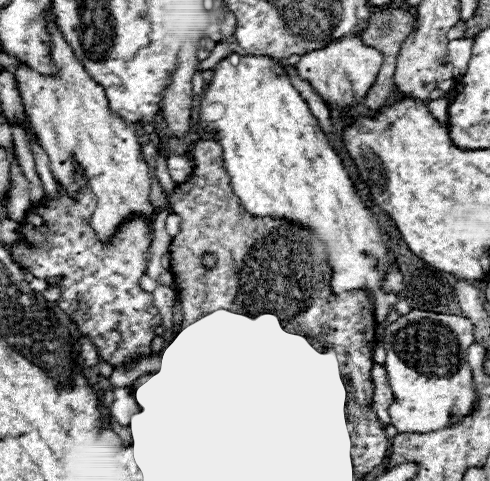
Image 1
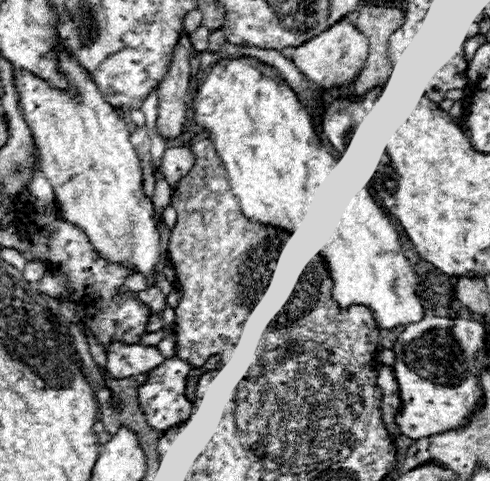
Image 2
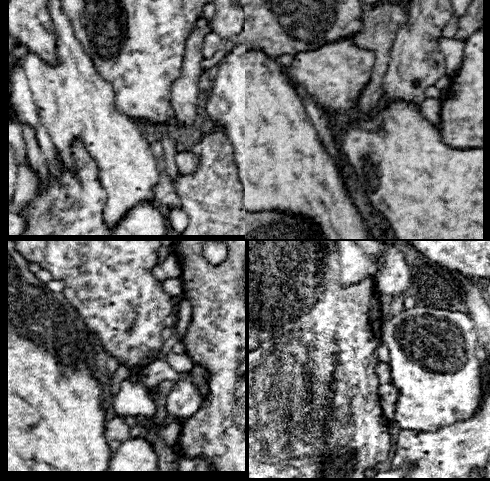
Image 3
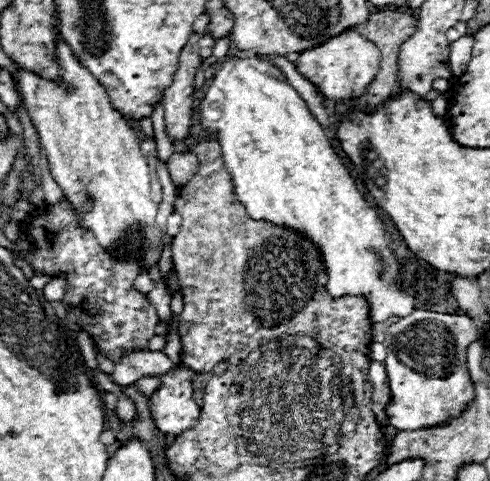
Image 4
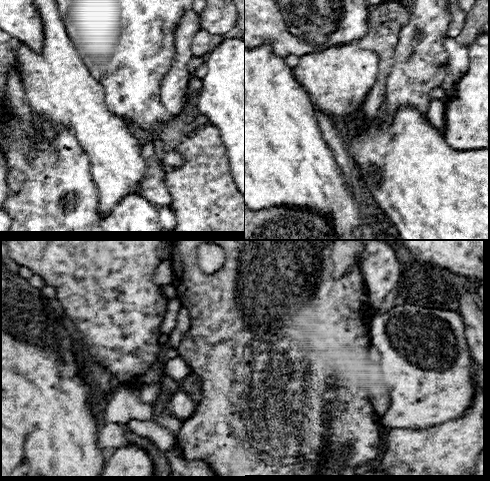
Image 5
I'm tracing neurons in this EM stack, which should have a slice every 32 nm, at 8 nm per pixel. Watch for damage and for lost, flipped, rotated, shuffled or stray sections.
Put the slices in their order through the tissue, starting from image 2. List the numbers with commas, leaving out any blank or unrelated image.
2, 4, 1, 3, 5

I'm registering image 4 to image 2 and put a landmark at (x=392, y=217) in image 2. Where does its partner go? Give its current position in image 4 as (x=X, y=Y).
(x=381, y=210)

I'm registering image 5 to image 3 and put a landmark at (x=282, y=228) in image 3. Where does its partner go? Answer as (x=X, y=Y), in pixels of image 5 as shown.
(x=287, y=228)

